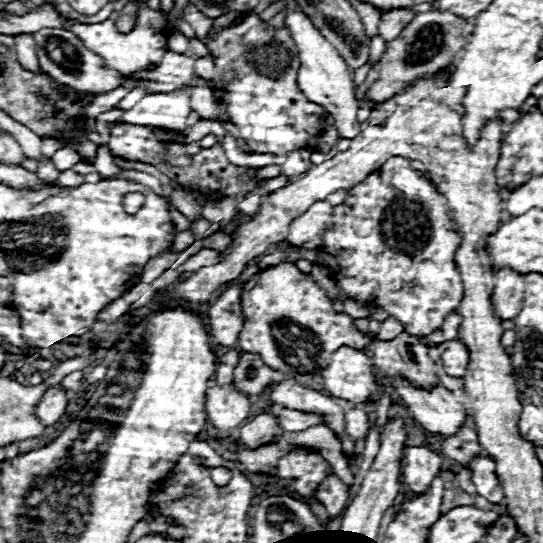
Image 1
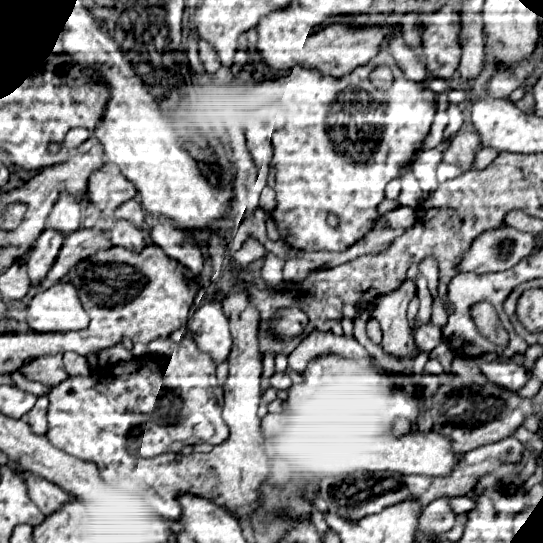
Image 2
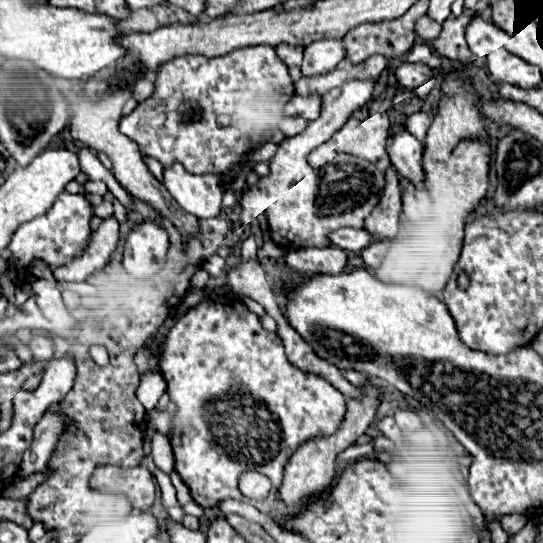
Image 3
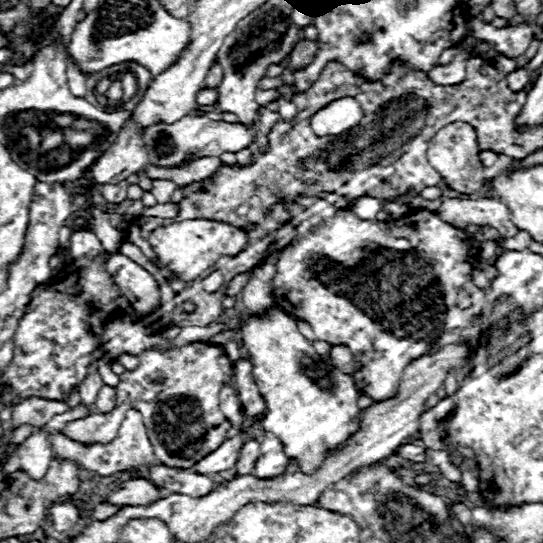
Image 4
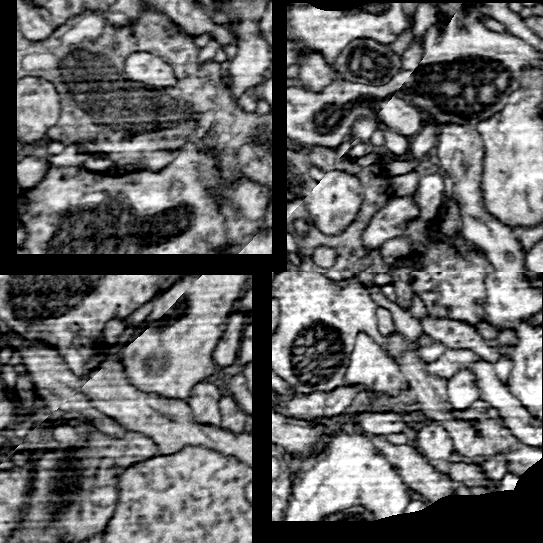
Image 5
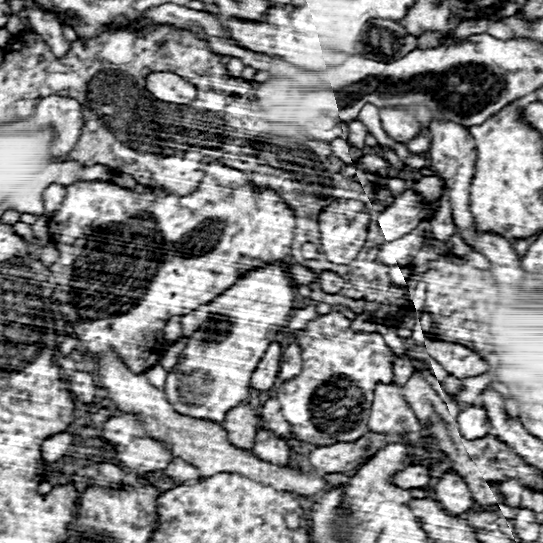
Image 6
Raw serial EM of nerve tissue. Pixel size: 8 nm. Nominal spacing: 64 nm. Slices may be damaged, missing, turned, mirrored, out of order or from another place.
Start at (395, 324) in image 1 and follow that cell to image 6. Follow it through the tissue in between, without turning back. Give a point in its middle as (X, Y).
(404, 368)

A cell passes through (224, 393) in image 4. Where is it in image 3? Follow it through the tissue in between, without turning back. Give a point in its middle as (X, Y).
(350, 238)

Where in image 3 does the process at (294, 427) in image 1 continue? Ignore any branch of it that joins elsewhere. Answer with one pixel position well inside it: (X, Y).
(406, 151)

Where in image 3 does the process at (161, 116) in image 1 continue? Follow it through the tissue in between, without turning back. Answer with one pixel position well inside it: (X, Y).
(45, 309)

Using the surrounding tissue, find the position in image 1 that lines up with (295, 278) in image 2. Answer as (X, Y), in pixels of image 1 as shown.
(201, 204)

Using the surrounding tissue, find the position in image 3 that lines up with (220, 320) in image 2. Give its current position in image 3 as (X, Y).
(197, 214)

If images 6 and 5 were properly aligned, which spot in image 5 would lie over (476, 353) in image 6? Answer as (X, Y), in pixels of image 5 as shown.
(465, 325)

